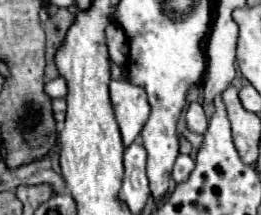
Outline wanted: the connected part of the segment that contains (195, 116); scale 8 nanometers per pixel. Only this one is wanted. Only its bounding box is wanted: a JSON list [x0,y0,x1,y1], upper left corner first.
[185,101,207,135]

